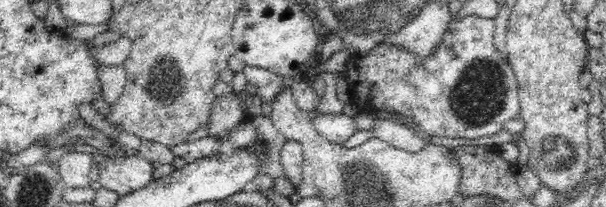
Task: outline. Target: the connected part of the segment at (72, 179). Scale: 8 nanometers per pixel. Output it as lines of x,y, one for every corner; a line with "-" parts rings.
68,151
58,162
59,173
68,188
86,188
90,186
90,170
98,157
90,153

